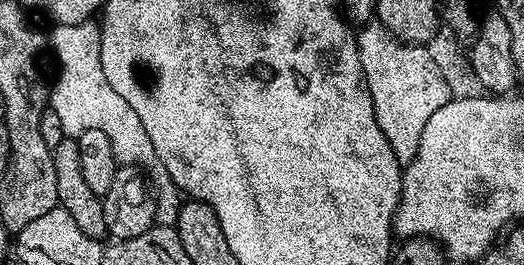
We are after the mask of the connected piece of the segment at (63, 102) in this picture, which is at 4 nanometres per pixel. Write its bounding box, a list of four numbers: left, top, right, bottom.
[47,18,183,225]

